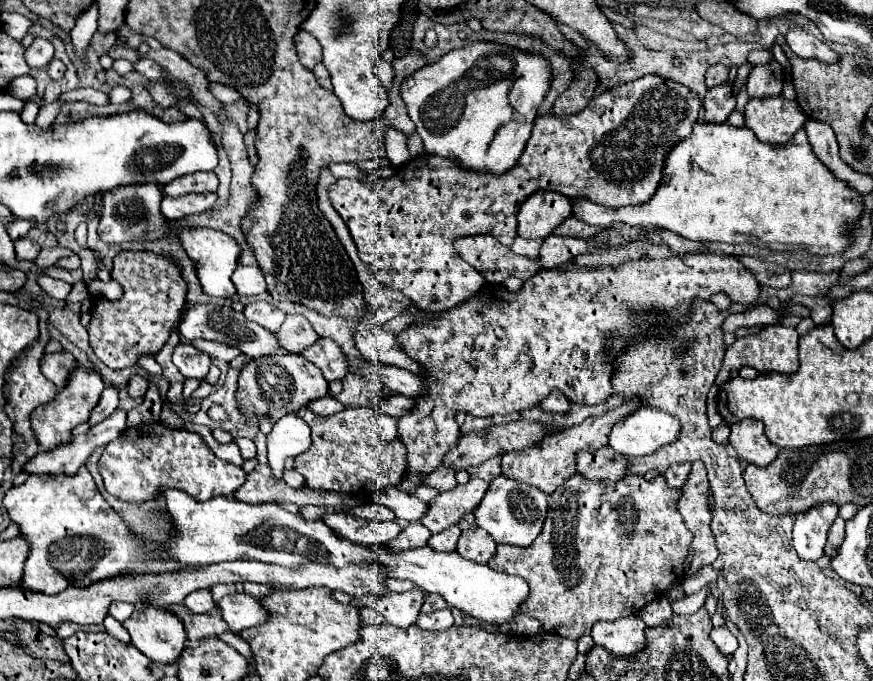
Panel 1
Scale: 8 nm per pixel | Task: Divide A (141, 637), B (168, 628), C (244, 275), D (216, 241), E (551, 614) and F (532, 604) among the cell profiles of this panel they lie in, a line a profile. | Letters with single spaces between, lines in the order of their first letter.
A B
C
D
E F

